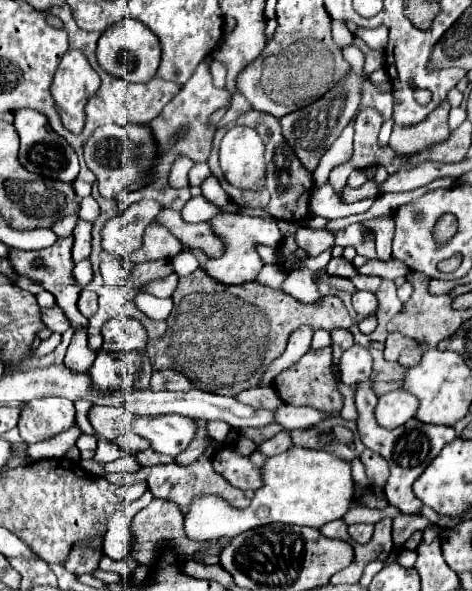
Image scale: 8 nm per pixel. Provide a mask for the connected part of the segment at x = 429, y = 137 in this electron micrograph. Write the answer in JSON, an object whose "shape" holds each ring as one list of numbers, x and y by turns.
{"shape":[[442,101,440,107,436,107,432,115,428,115,424,121,408,127,394,125,390,147,398,153,398,157,408,157,412,153,426,149,432,143,444,141,444,137,450,135,448,111,450,111,450,103]]}

